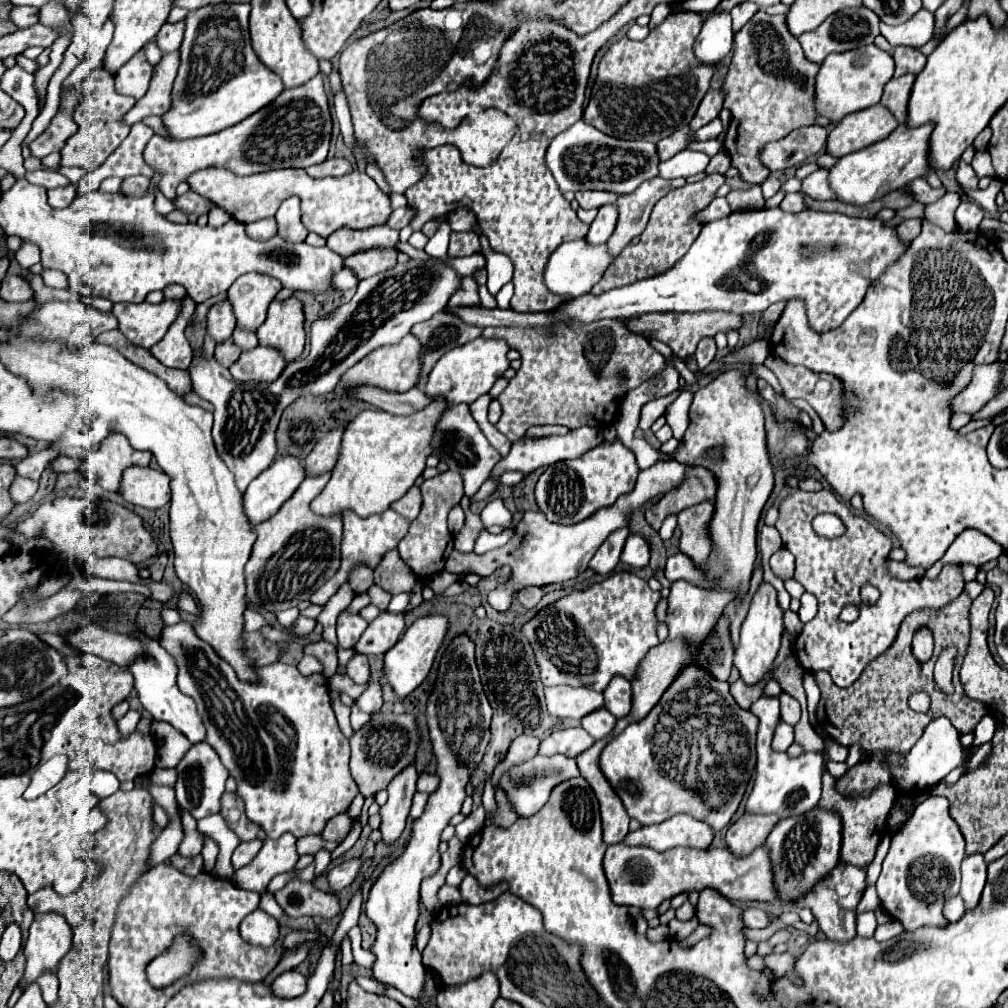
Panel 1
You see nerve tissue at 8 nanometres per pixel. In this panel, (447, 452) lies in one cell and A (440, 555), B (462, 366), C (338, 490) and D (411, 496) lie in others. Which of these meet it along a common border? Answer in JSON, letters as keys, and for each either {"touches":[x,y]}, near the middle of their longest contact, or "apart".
{"A":{"touches":[460,476]},"B":{"touches":[458,403]},"C":{"touches":[434,429]},"D":"apart"}

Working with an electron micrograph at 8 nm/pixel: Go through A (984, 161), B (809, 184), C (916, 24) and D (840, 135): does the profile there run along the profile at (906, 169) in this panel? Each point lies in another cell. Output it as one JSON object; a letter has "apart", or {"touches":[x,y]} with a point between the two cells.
{"A":"apart","B":{"touches":[829,186]},"C":"apart","D":{"touches":[871,144]}}

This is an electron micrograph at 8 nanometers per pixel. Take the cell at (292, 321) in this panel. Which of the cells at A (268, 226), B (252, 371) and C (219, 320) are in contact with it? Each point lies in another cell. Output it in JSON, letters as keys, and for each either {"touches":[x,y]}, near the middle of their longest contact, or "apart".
{"A":"apart","B":{"touches":[275,348]},"C":"apart"}

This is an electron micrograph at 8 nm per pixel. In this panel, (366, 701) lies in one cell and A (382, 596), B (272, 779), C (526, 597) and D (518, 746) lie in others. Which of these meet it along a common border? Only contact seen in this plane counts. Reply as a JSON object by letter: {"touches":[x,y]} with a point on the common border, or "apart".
{"A":"apart","B":"apart","C":"apart","D":"apart"}

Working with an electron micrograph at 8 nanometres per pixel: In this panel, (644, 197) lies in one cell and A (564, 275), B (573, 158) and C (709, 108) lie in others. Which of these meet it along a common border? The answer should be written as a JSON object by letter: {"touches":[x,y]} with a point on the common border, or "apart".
{"A":{"touches":[609,251]},"B":{"touches":[638,186]},"C":"apart"}

